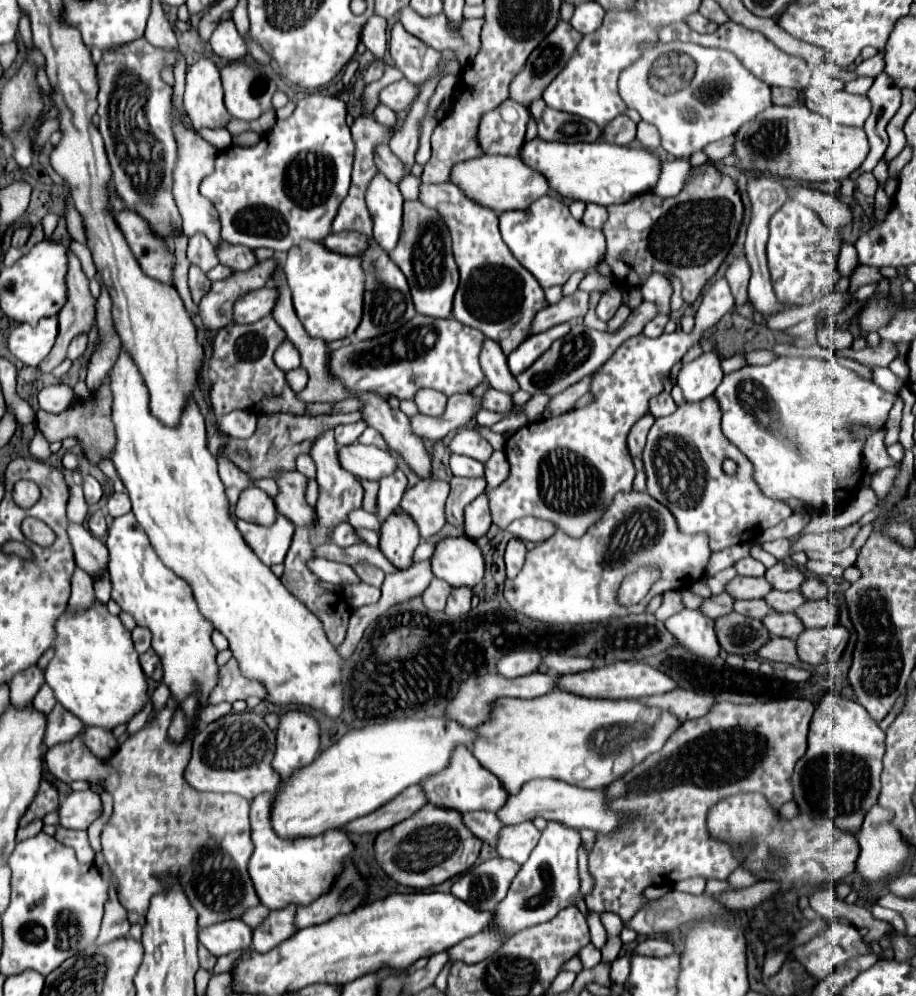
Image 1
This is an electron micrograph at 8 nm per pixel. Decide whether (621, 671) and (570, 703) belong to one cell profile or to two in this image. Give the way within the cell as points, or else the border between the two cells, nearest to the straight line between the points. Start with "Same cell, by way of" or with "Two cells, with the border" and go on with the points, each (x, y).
Two cells, with the border (558, 688), (567, 690), (568, 692), (572, 692), (572, 694), (579, 694), (580, 696), (587, 697), (607, 699), (641, 699)

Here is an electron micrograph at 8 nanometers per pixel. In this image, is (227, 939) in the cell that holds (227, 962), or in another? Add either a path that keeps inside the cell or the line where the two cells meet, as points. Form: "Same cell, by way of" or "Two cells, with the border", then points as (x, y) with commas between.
Two cells, with the border (217, 957), (225, 956), (226, 954), (231, 954), (233, 951), (238, 950), (243, 950), (246, 952)

